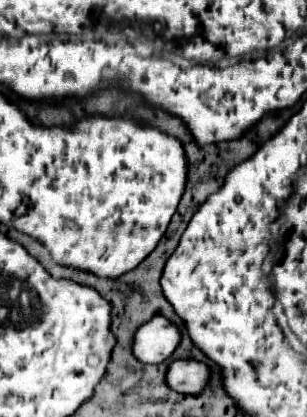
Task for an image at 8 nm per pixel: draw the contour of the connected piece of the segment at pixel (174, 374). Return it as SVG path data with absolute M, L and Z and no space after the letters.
M182 359L182 361L172 361L166 371L166 385L176 391L176 393L186 393L186 395L196 395L204 385L208 383L210 371L204 363L192 361L192 359Z

